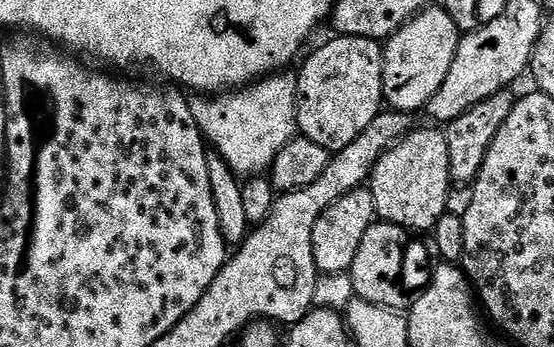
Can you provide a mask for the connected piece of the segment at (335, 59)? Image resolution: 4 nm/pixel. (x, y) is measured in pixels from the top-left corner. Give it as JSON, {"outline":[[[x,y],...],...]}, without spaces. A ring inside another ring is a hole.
{"outline":[[[331,36],[324,46],[319,46],[311,55],[302,59],[303,67],[297,70],[297,116],[295,125],[302,137],[313,140],[313,144],[321,144],[321,148],[337,152],[347,145],[353,144],[369,124],[384,109],[383,100],[383,51],[380,43],[372,38],[344,38]]]}

